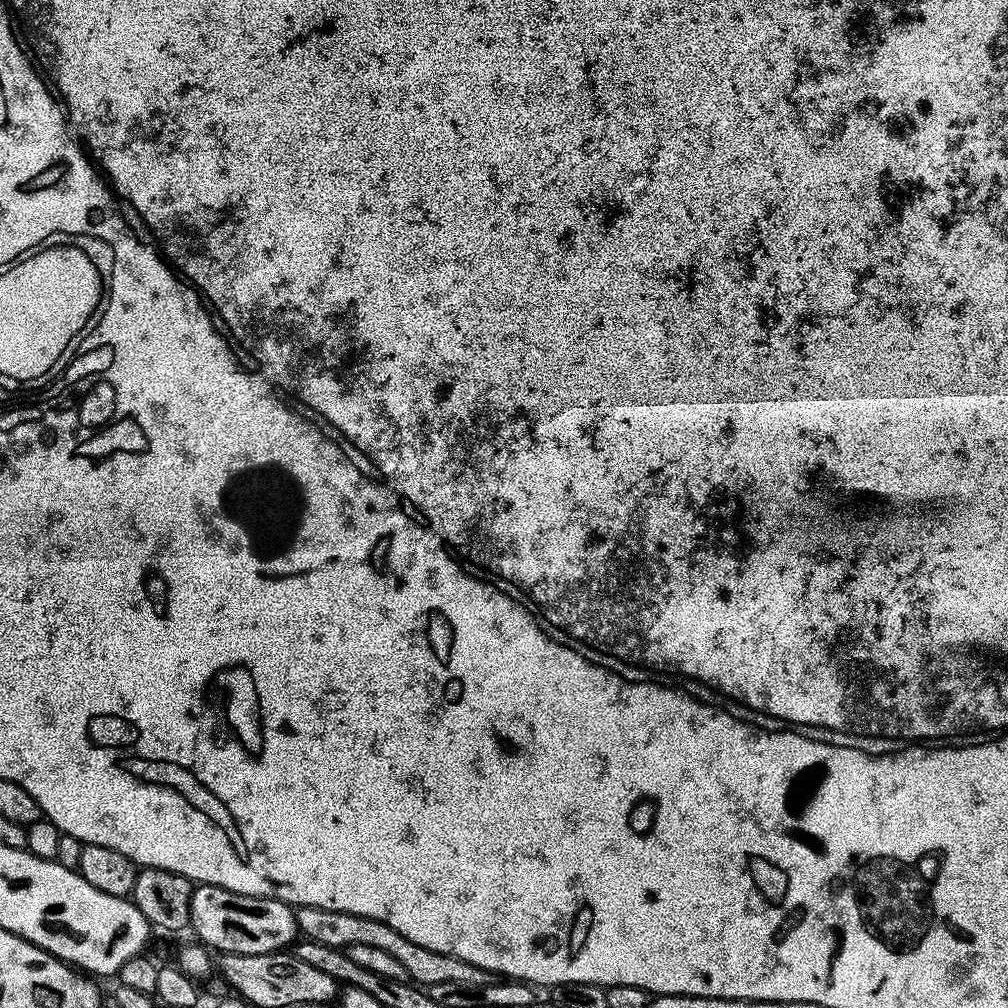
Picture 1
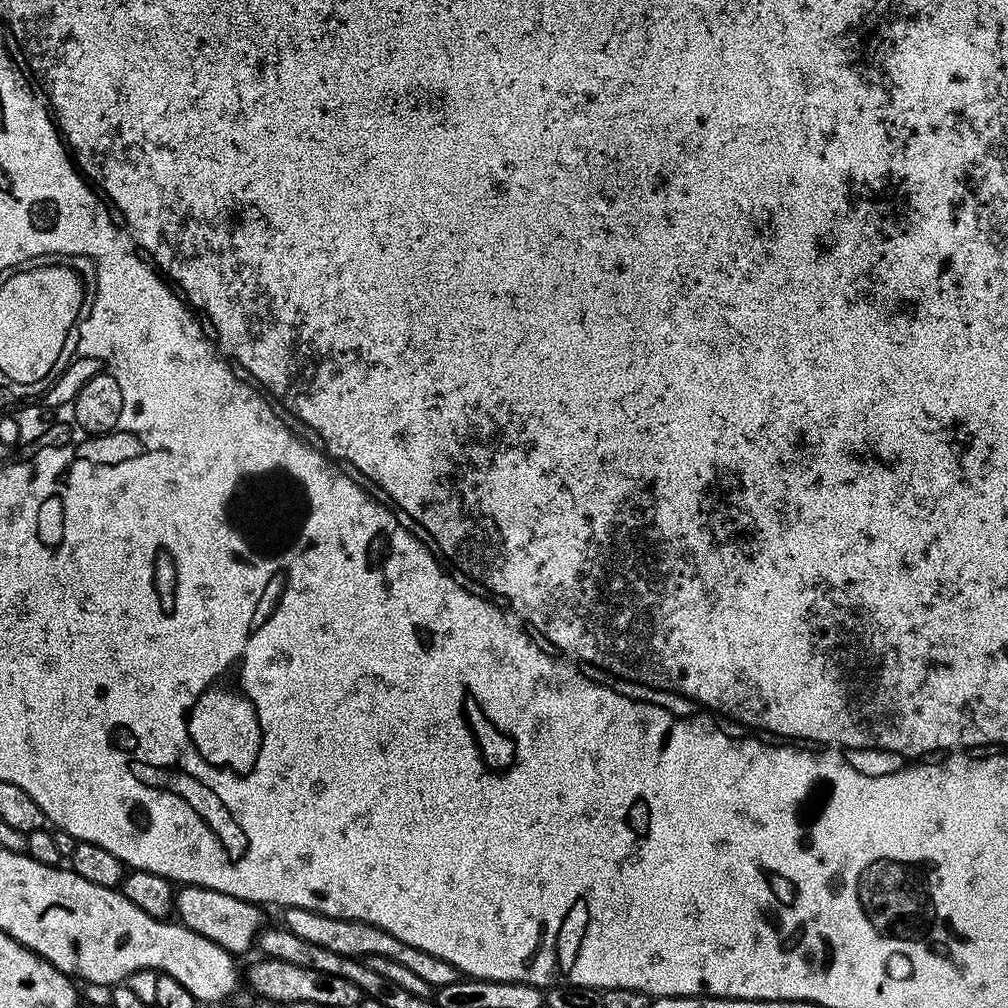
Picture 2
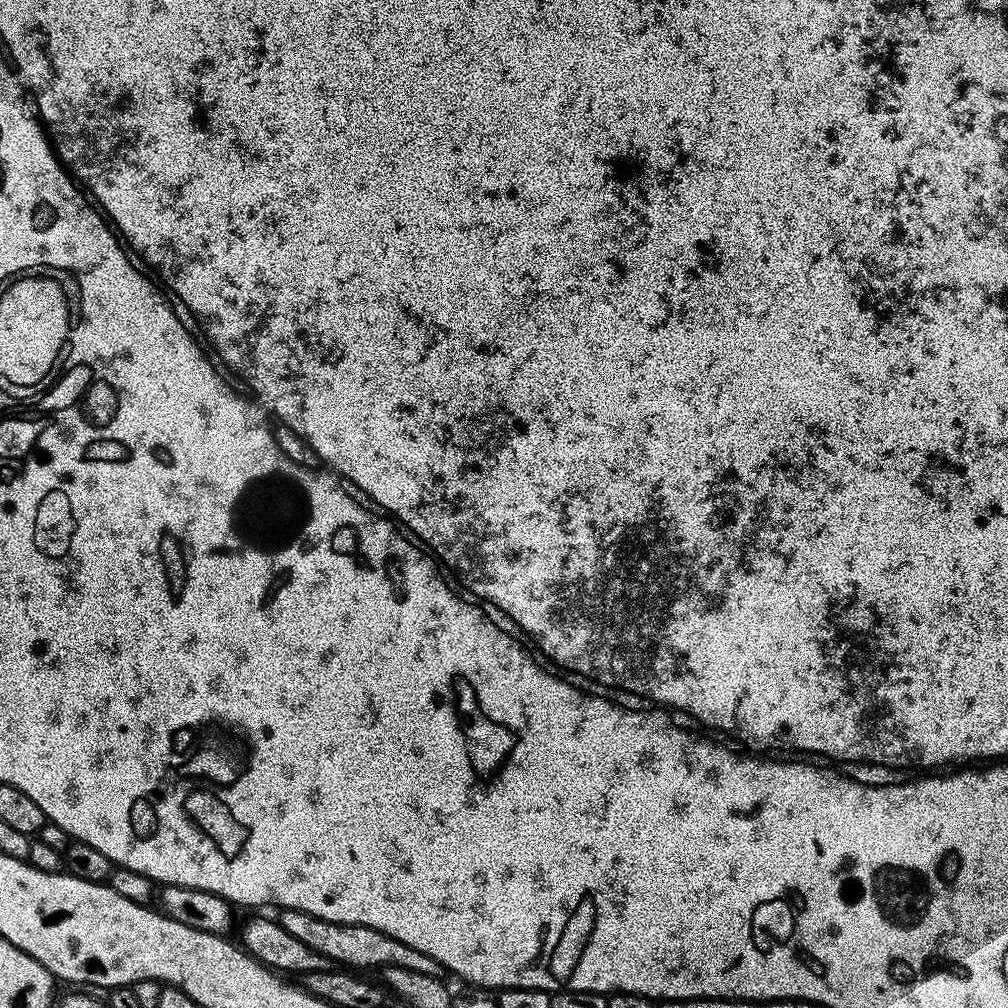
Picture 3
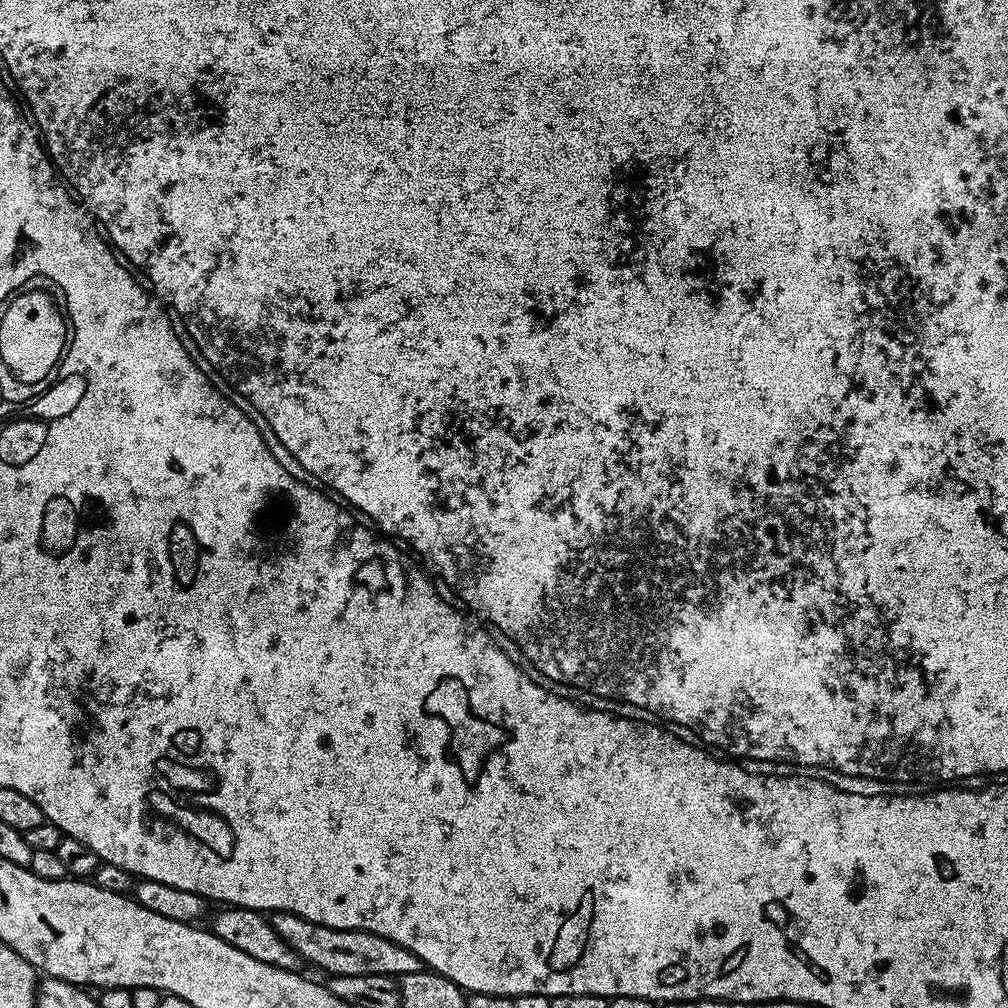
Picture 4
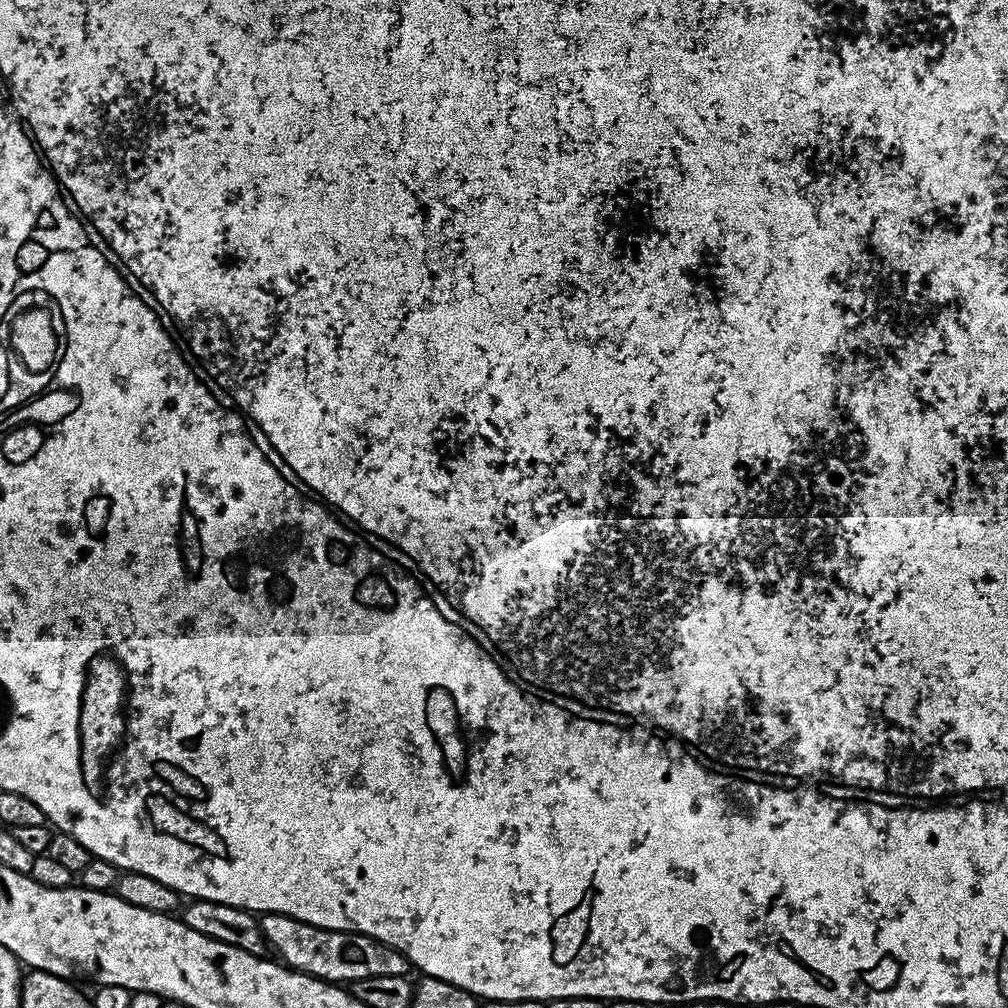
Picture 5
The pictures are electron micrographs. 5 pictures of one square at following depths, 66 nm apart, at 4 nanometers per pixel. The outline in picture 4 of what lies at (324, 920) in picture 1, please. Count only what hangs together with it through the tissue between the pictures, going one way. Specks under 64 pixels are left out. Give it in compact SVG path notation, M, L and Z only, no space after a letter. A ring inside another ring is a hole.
M273 912L270 919L274 930L282 934L285 942L299 954L301 961L305 965L313 964L314 967L321 968L324 974L386 974L399 978L425 971L424 964L413 952L406 950L406 946L398 946L398 942L390 942L390 938L369 932L322 926L293 912Z

